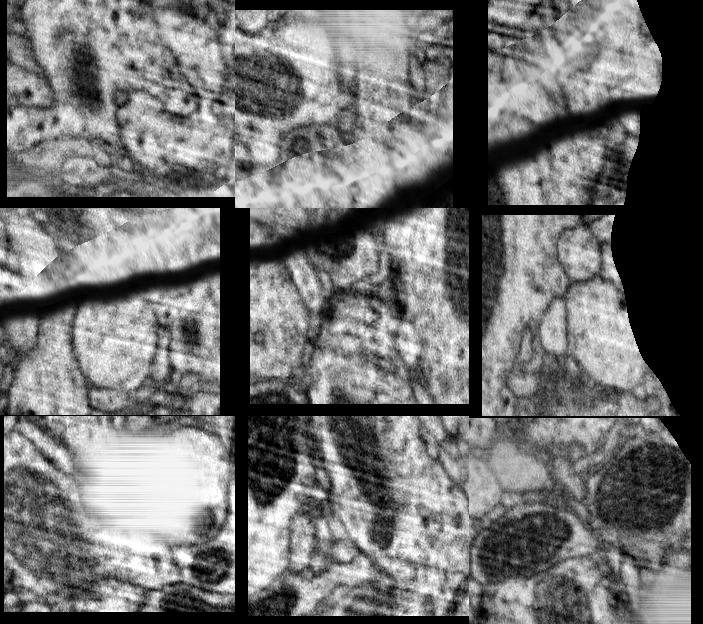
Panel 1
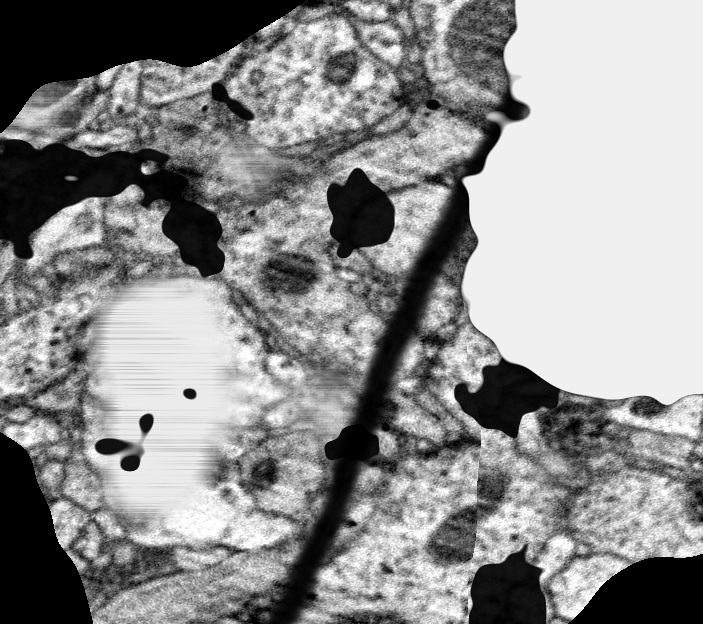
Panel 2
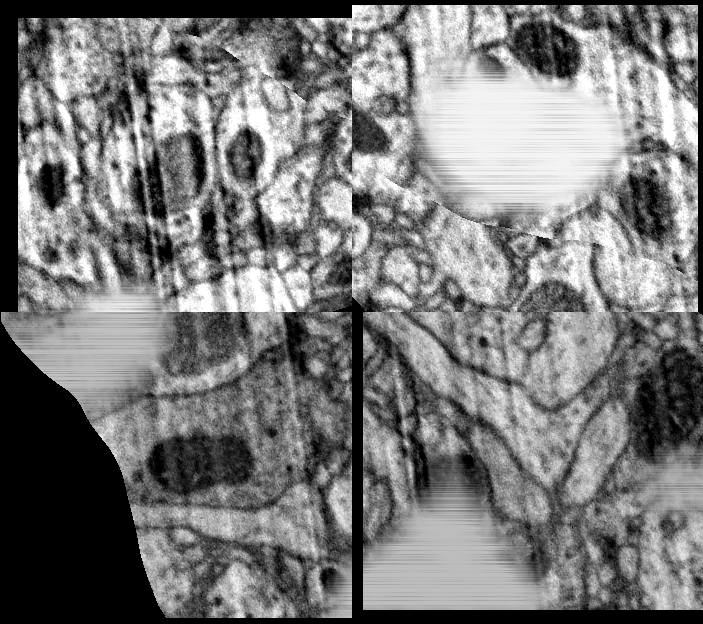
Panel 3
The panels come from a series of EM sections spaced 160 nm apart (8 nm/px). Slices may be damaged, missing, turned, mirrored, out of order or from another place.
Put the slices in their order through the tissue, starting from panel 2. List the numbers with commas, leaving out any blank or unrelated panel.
2, 1, 3

